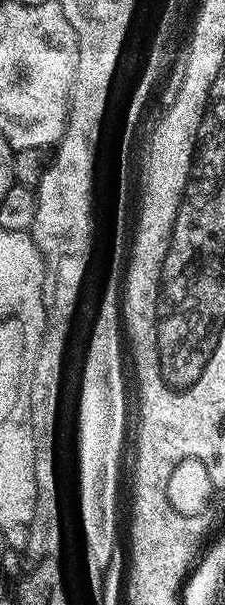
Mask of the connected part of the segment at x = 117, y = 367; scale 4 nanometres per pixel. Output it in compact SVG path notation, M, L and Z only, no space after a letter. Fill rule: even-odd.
M111 299L101 310L102 316L98 318L96 337L93 338L91 345L92 355L83 356L85 369L81 372L81 401L77 404L77 453L75 460L82 463L81 468L85 468L85 529L89 527L90 545L93 547L97 556L105 556L105 559L111 560L110 548L113 545L113 518L119 514L119 495L117 496L117 479L121 476L121 447L125 444L125 376L121 373L121 344L123 348L123 324L119 319L119 304L116 299Z

